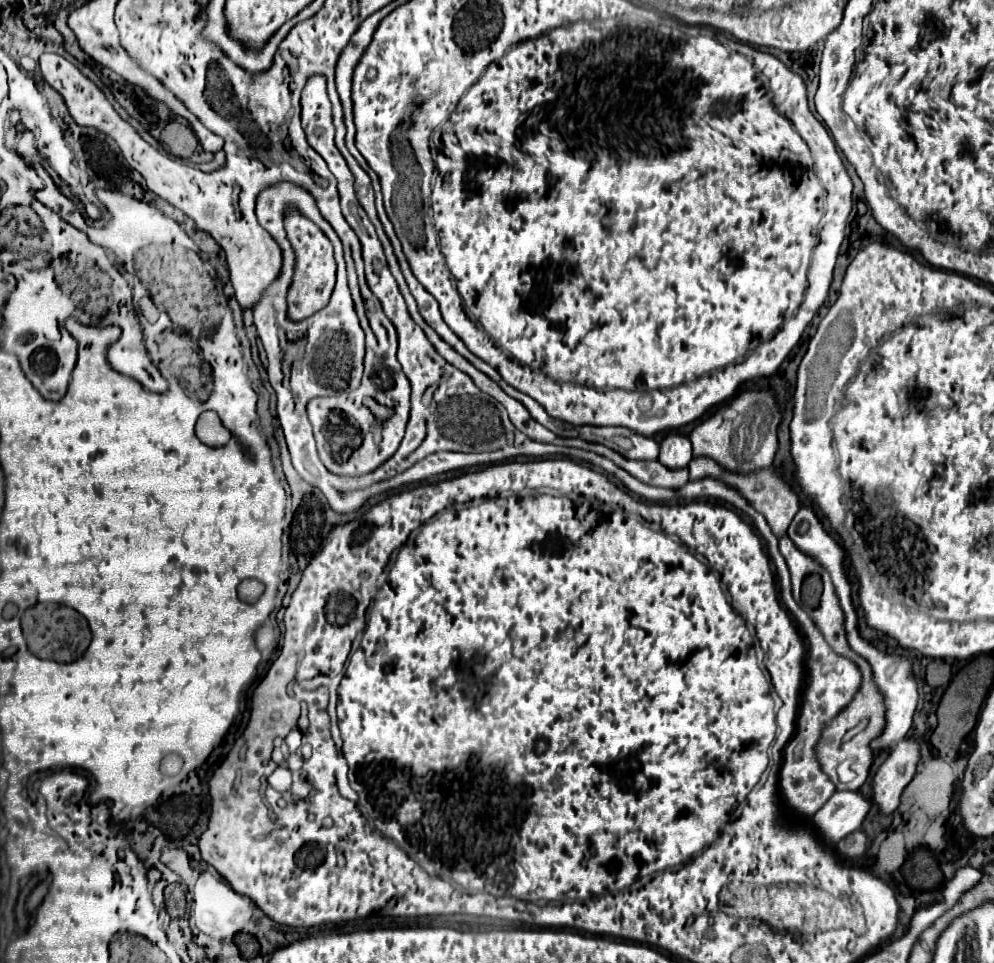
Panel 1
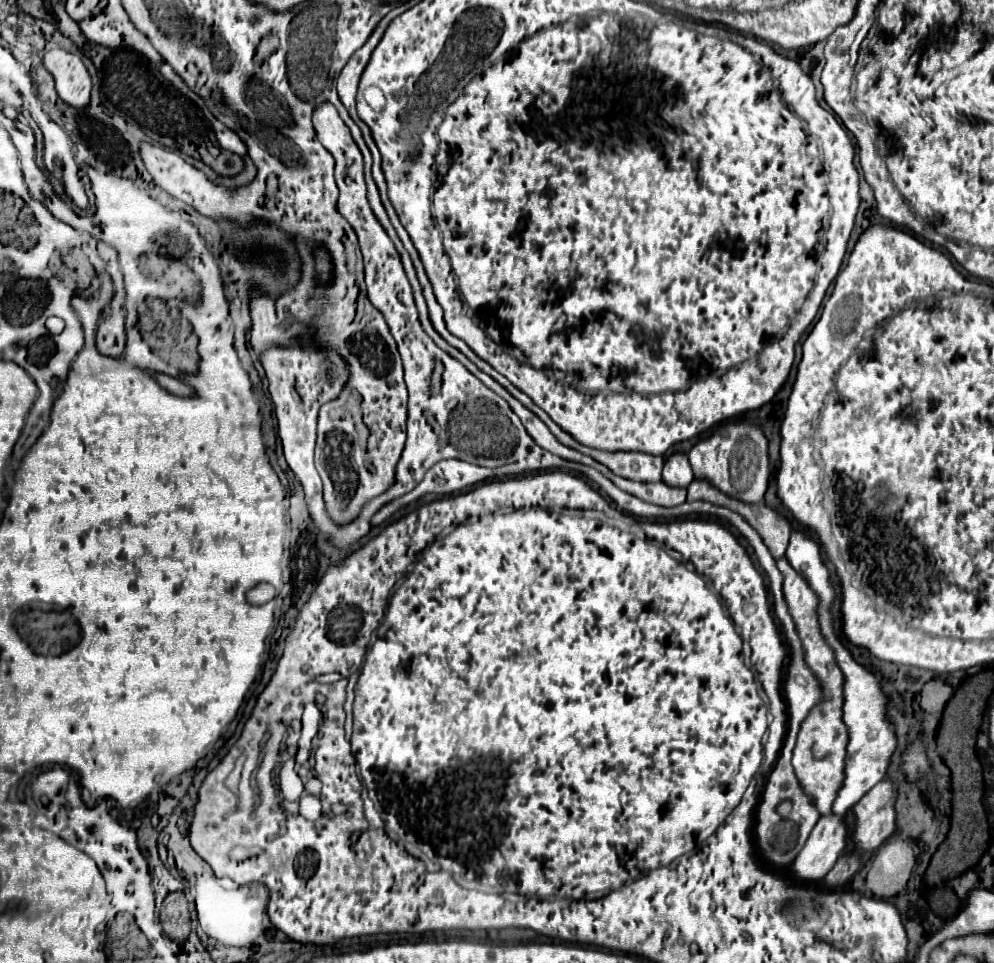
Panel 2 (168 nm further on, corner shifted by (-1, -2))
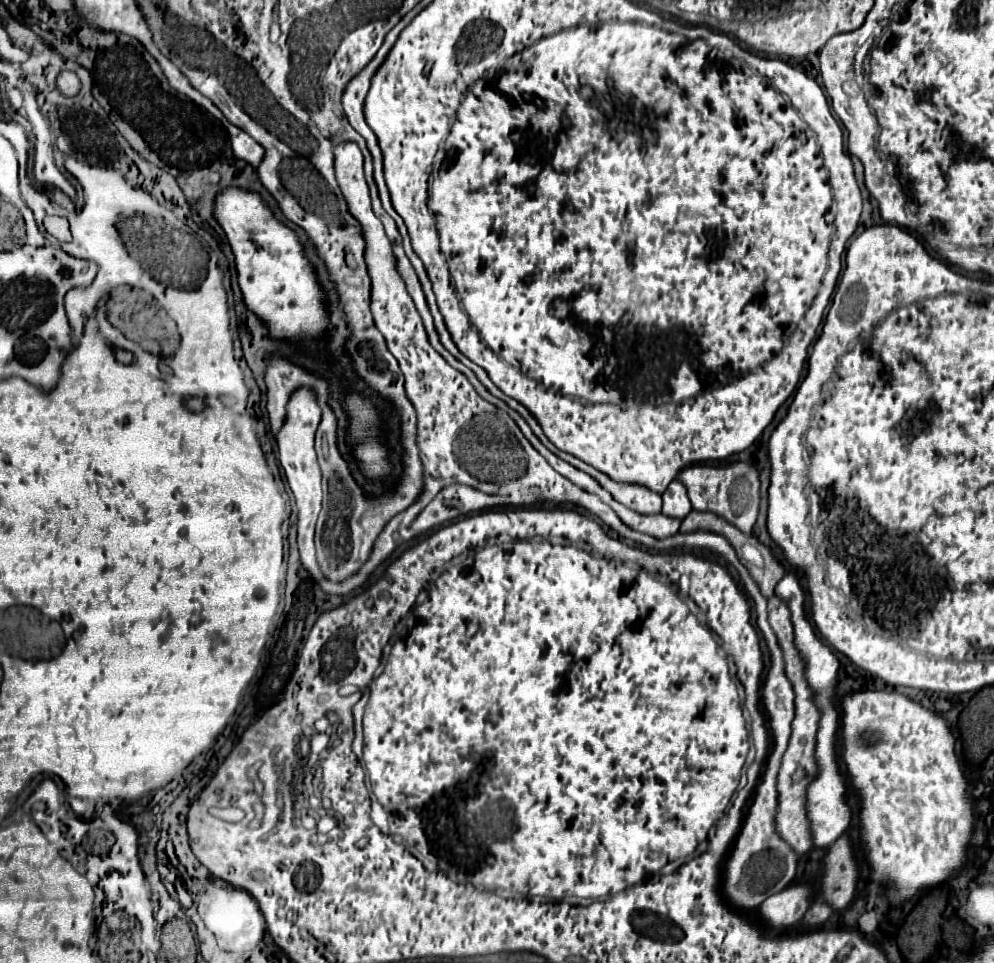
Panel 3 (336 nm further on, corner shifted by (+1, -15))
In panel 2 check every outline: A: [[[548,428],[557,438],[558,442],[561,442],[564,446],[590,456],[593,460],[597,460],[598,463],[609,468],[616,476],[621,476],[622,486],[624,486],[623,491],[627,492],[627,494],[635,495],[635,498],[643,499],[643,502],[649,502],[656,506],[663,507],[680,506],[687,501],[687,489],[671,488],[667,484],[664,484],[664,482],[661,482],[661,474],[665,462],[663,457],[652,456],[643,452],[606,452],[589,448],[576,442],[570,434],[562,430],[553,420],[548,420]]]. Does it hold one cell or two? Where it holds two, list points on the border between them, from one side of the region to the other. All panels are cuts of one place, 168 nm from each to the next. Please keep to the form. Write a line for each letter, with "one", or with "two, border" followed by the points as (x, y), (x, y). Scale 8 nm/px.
A: two, border (622, 478), (625, 477), (643, 482), (660, 482)

